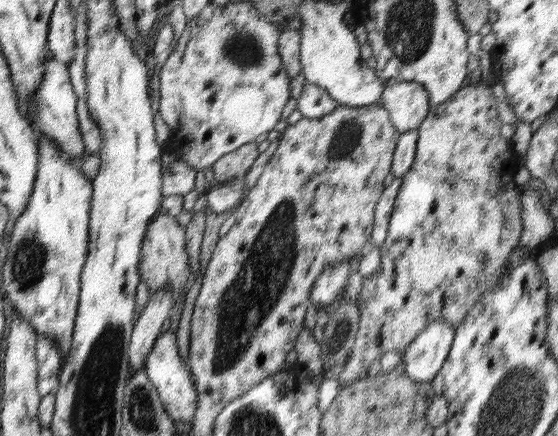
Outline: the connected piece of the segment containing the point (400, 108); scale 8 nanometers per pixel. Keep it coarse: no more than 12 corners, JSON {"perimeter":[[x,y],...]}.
{"perimeter":[[415,80],[385,86],[392,126],[417,129],[431,110]]}

